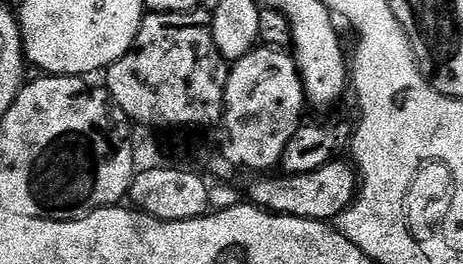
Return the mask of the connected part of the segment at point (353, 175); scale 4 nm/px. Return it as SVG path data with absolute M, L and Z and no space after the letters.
M340 161L327 162L322 168L305 174L284 174L280 178L257 177L260 179L248 186L247 201L270 214L331 223L351 204L358 189L357 171L347 161Z

